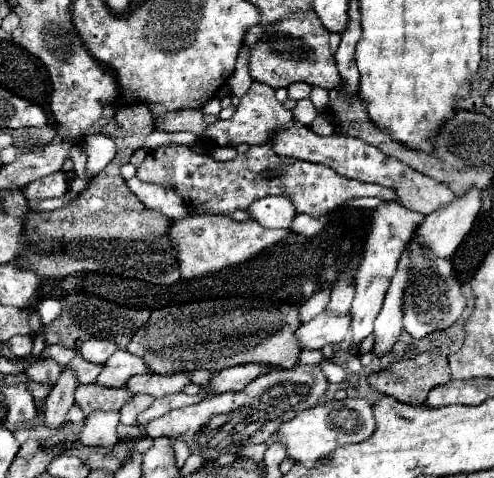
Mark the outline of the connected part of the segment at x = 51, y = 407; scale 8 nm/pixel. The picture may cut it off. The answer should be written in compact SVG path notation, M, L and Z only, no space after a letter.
M63 368L57 384L49 392L49 396L45 398L43 418L49 428L53 428L53 430L61 428L65 414L75 404L75 388L77 386L79 386L79 380L77 380L75 372L71 372L71 368Z

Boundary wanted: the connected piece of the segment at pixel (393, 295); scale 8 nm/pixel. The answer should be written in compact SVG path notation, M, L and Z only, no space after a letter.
M403 252L399 260L399 268L391 280L391 286L387 290L383 308L375 320L375 344L373 344L373 354L375 356L385 356L397 342L401 330L403 330L403 292L405 292L405 282L409 280L409 254Z

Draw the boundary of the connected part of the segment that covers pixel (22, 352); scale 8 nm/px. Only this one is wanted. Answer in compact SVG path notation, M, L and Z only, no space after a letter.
M13 336L9 340L9 346L11 346L11 352L21 358L33 350L33 338L31 336Z

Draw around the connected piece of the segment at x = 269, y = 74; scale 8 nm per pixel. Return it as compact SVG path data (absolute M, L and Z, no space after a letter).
M313 10L291 12L283 20L269 24L259 44L249 50L249 74L253 80L261 80L275 90L287 88L293 82L307 82L325 90L339 88L341 84L335 58L329 54L329 32Z

